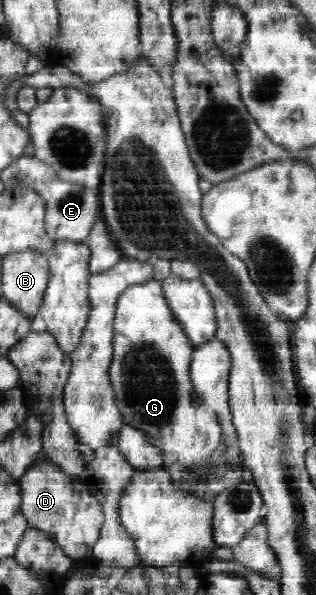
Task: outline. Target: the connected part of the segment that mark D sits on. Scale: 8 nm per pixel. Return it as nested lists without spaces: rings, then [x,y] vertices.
[[[42,458],[20,478],[18,491],[30,528],[44,532],[73,562],[92,557],[105,521],[104,509],[89,489],[79,484],[77,475],[65,473]]]

